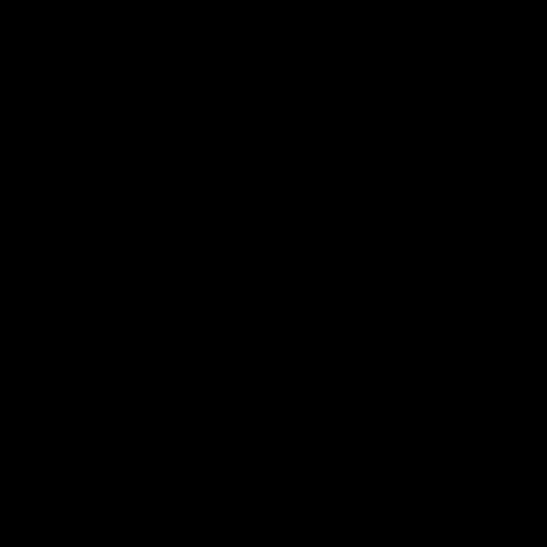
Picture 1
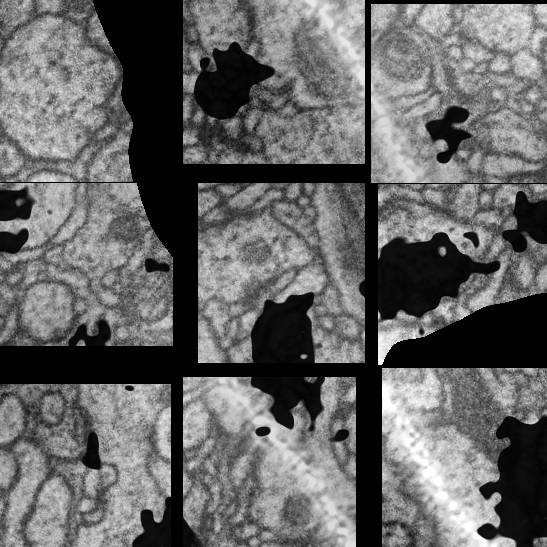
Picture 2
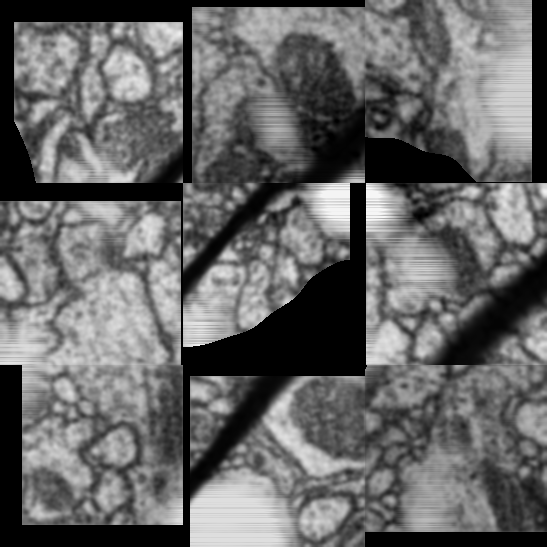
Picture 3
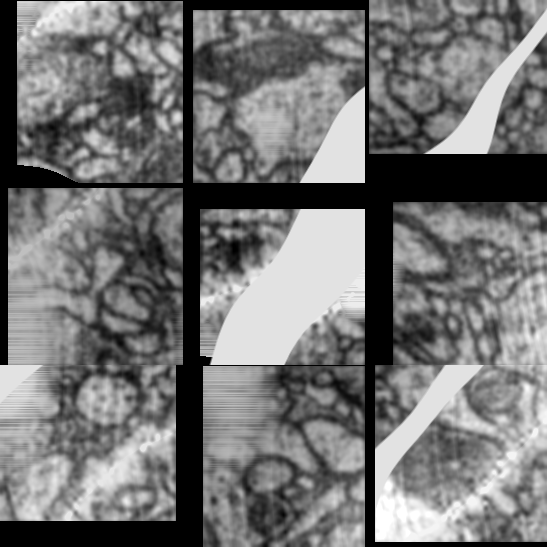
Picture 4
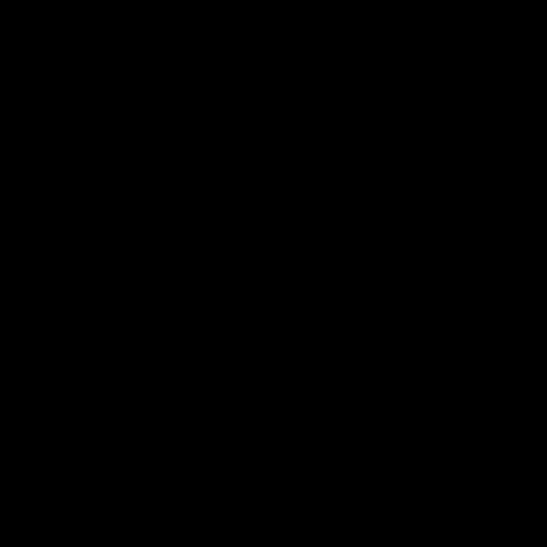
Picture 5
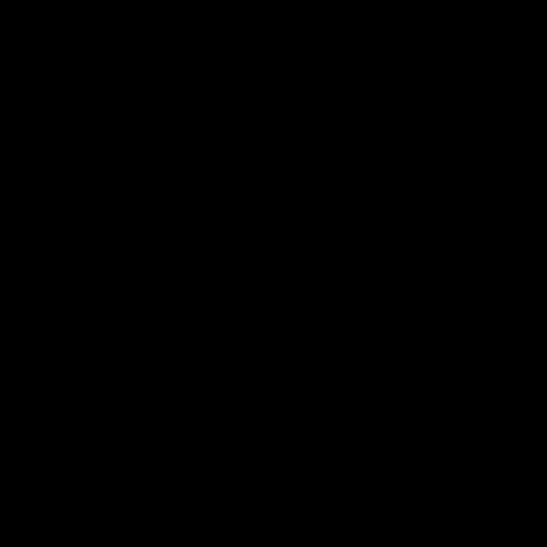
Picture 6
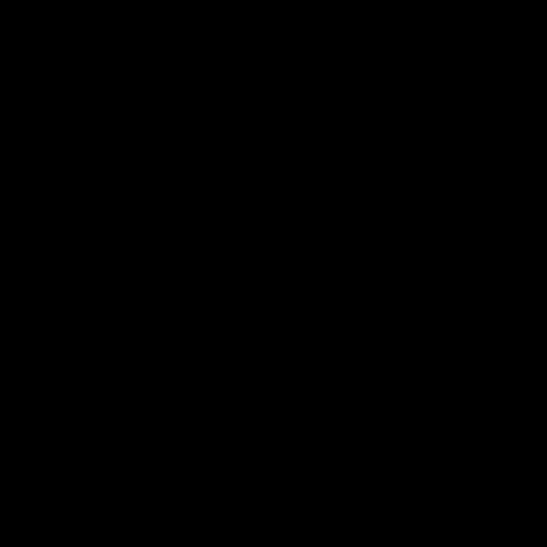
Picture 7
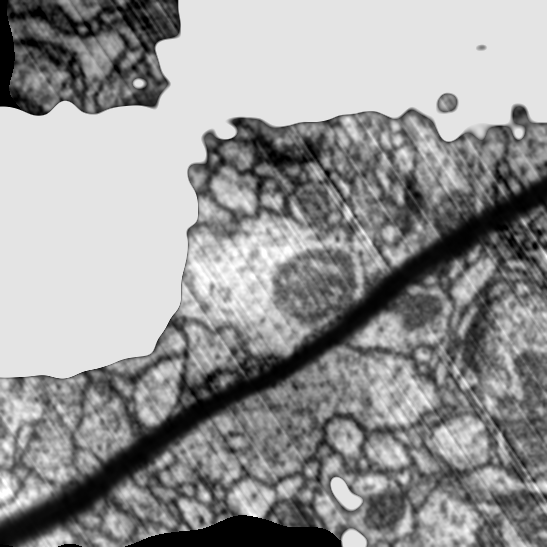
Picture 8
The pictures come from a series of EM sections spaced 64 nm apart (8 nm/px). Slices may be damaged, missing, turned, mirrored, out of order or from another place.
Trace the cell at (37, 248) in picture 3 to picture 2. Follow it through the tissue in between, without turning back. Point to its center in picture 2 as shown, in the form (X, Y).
(391, 506)

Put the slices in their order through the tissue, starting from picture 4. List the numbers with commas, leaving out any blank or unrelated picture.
4, 2, 8, 3

